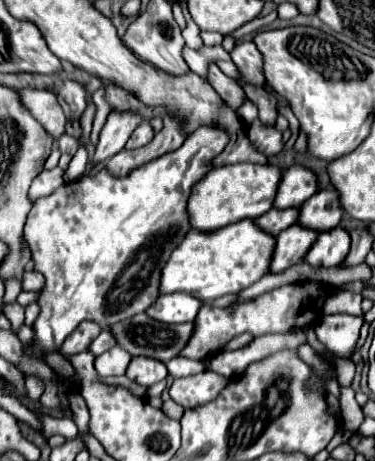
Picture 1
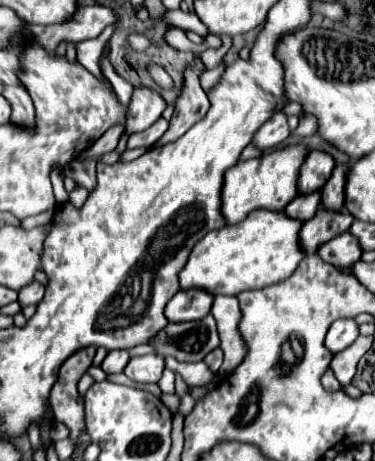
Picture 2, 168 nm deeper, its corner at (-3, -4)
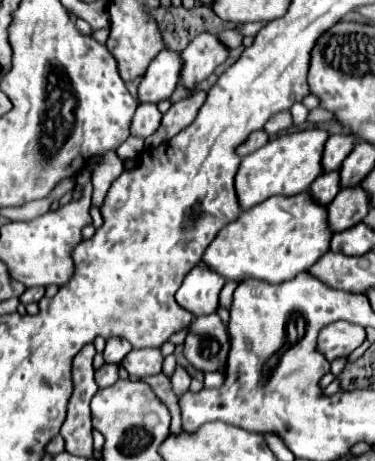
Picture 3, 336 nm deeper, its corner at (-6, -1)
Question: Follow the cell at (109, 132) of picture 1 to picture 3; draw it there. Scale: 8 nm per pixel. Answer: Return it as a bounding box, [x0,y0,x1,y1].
[138,51,180,103]

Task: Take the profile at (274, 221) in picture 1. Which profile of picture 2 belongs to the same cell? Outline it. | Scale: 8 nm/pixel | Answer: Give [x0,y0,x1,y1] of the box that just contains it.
[285,190,321,220]

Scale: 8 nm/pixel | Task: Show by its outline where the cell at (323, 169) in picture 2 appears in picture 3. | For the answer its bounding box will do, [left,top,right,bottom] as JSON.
[322,135,354,173]

